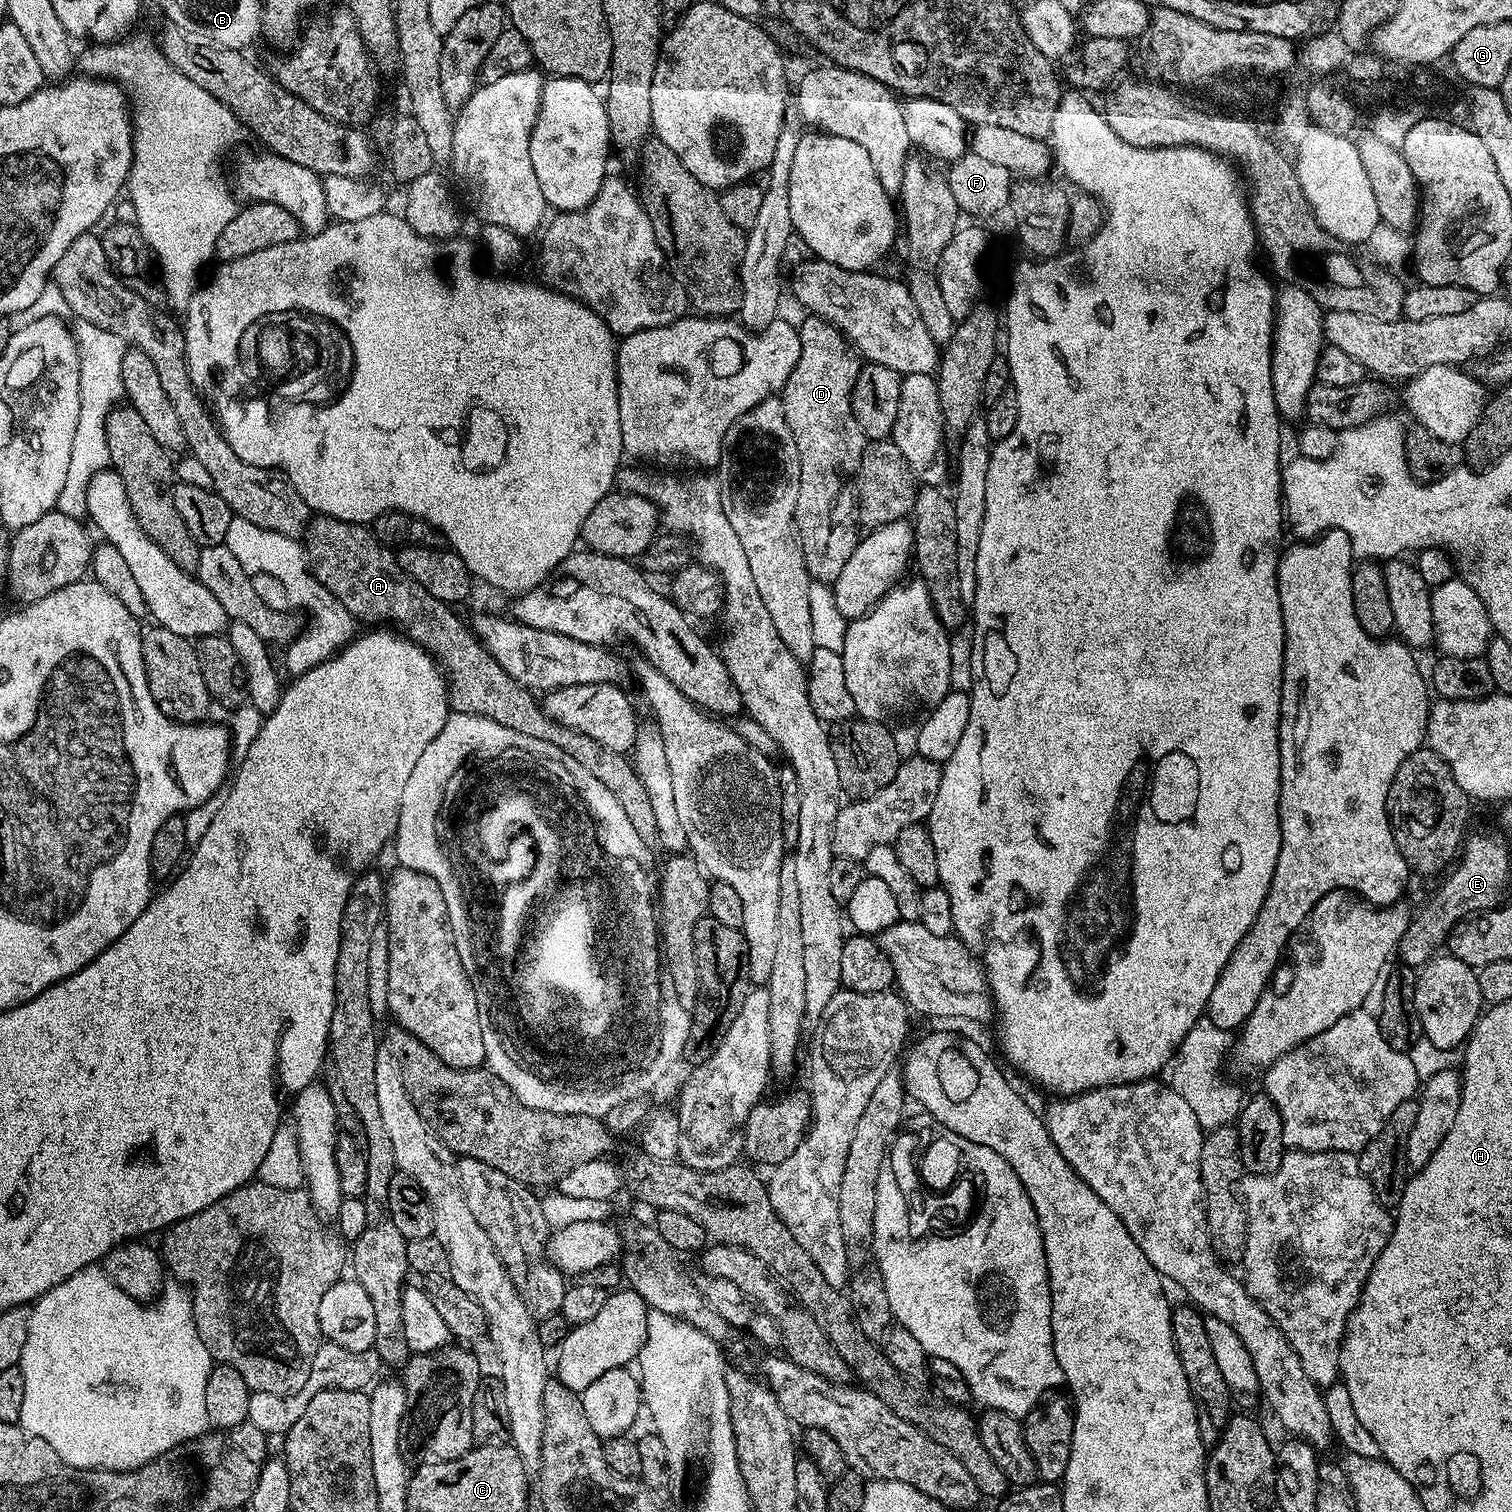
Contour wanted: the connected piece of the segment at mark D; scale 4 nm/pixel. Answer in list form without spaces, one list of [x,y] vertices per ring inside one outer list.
[[[811,314],[804,318],[798,324],[798,362],[790,370],[782,399],[800,459],[796,529],[806,570],[813,581],[831,585],[842,574],[842,566],[846,566],[858,543],[854,477],[862,462],[866,438],[854,418],[852,391],[862,360],[851,341],[830,321]]]

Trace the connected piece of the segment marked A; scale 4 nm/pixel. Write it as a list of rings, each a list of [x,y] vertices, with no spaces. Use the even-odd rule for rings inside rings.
[[[331,514],[317,515],[306,529],[306,555],[308,568],[314,574],[314,578],[318,578],[318,582],[322,582],[322,586],[326,586],[326,590],[330,590],[330,594],[334,594],[334,598],[338,598],[338,602],[342,602],[342,606],[346,606],[346,610],[350,610],[350,614],[356,617],[357,621],[364,623],[365,620],[368,623],[365,625],[368,626],[391,626],[407,640],[413,640],[439,664],[448,686],[448,706],[452,712],[485,716],[498,722],[499,726],[508,727],[511,732],[536,736],[542,742],[552,740],[553,744],[565,750],[565,757],[569,761],[580,761],[580,764],[583,764],[580,771],[586,777],[590,780],[601,779],[608,784],[611,799],[618,801],[628,821],[648,848],[652,850],[659,845],[660,835],[654,806],[651,805],[645,784],[642,783],[629,757],[609,750],[607,746],[602,746],[602,742],[594,742],[594,738],[589,738],[587,734],[582,734],[579,730],[570,730],[570,726],[562,726],[560,722],[554,722],[545,714],[537,697],[529,689],[514,682],[514,678],[510,678],[510,674],[506,674],[506,670],[498,666],[496,659],[490,655],[473,631],[469,627],[467,629],[463,622],[452,613],[455,612],[453,605],[443,604],[438,598],[434,598],[434,594],[430,594],[430,590],[422,590],[418,582],[414,582],[404,573],[402,566],[398,566],[396,561],[396,552],[382,542],[378,542],[371,527],[360,522],[336,520]]]

